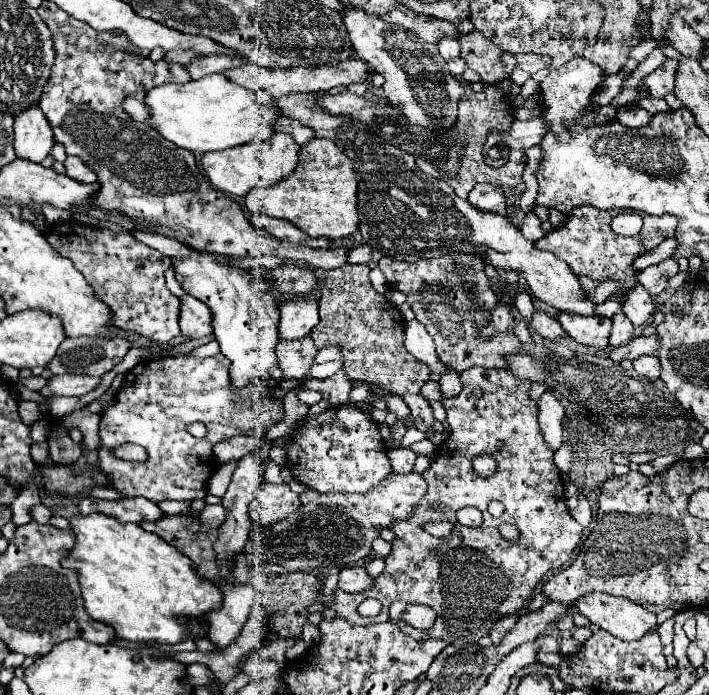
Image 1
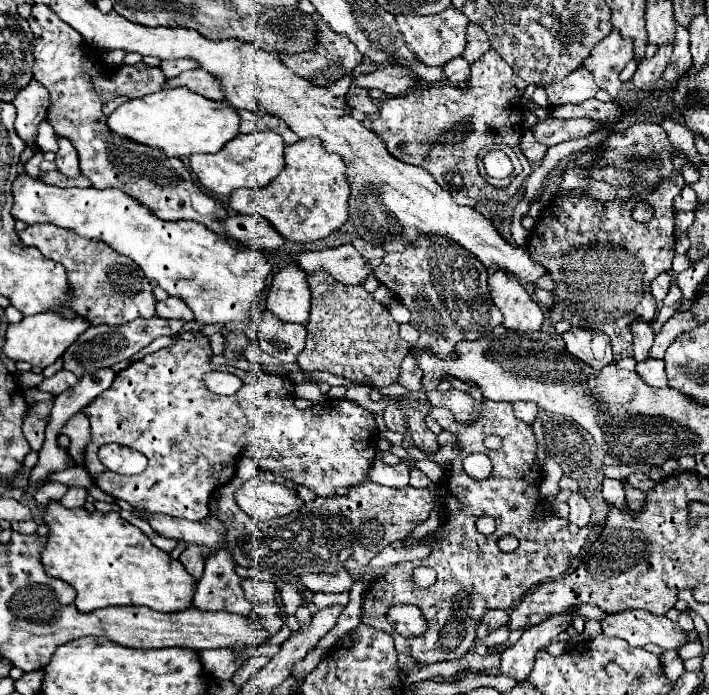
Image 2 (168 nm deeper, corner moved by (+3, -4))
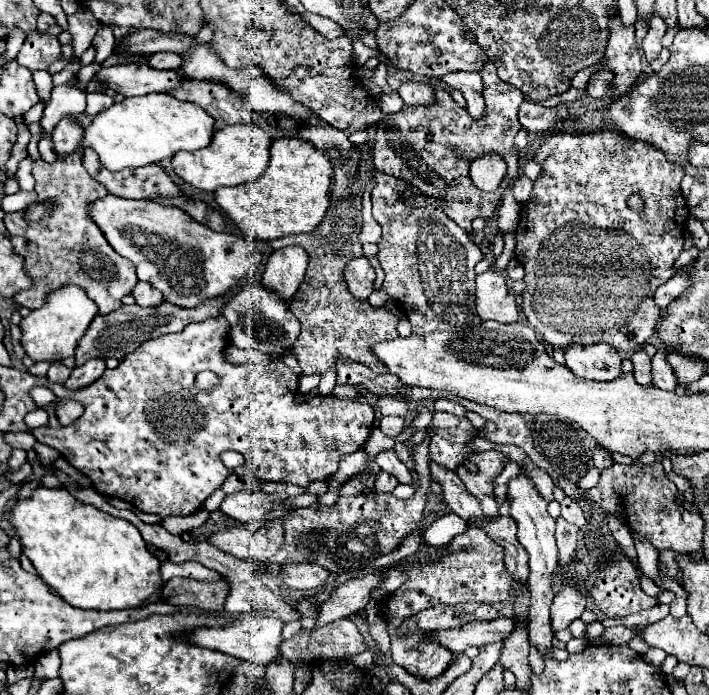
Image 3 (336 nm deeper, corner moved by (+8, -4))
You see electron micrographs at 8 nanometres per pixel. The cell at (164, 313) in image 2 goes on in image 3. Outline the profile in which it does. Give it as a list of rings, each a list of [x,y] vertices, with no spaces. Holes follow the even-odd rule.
[[[144,282],[136,284],[136,288],[132,290],[132,296],[136,298],[136,304],[146,308],[154,308],[156,304],[164,302],[164,296],[160,296],[160,292],[156,292],[150,284],[144,284]]]

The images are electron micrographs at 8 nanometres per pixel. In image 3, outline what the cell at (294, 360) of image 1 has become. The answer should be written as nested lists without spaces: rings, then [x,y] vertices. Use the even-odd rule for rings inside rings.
[[[248,284],[244,286],[224,308],[224,318],[230,324],[230,344],[240,348],[252,348],[260,350],[264,354],[272,354],[276,358],[284,356],[292,350],[292,344],[296,342],[296,336],[300,334],[300,322],[296,316],[288,310],[288,306],[270,290],[262,288],[260,284]]]

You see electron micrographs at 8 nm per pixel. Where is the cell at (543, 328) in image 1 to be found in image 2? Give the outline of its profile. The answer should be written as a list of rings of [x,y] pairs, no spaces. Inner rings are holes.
[[[497,270],[487,278],[493,304],[503,314],[503,326],[517,332],[535,332],[541,328],[545,314],[531,300],[527,290],[513,274]]]

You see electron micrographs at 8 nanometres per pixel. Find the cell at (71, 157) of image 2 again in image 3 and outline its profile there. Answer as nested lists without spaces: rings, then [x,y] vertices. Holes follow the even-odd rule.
[[[64,116],[52,134],[54,140],[54,150],[58,156],[68,156],[72,152],[76,152],[80,148],[80,140],[82,140],[82,128],[74,122],[72,116]]]

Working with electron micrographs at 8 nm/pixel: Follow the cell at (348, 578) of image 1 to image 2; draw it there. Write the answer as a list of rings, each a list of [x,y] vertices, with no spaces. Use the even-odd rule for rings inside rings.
[[[349,572],[303,574],[301,584],[311,592],[345,592],[353,586],[353,578],[349,576]]]

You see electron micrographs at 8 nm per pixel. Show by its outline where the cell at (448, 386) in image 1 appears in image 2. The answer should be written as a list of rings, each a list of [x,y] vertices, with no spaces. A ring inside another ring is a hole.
[[[431,390],[427,392],[427,400],[431,406],[439,406],[451,412],[473,412],[473,398],[465,392],[459,390],[449,390],[449,392],[439,392],[439,390]]]

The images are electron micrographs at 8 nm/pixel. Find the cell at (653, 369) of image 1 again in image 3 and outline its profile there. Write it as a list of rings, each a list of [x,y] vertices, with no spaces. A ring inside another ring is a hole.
[[[656,352],[652,358],[652,384],[660,390],[674,390],[678,386],[676,376],[666,362],[664,352]]]

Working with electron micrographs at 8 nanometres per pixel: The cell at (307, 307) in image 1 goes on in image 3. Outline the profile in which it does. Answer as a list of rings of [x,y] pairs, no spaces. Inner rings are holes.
[[[300,246],[276,250],[262,274],[262,286],[276,292],[284,304],[290,304],[292,296],[298,292],[308,264],[308,254]]]

